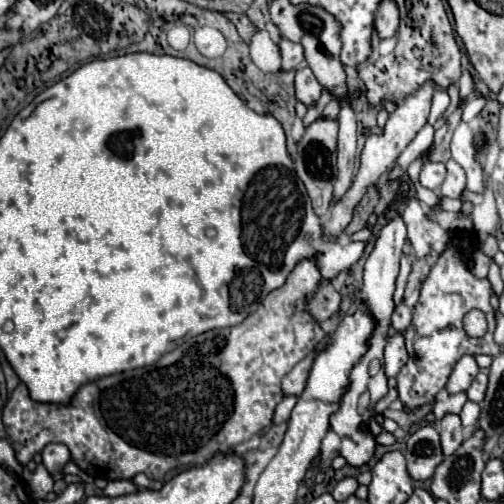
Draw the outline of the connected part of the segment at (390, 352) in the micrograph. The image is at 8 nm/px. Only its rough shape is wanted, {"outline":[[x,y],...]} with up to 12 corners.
{"outline":[[394,331],[384,349],[386,377],[396,377],[406,365],[404,335]]}

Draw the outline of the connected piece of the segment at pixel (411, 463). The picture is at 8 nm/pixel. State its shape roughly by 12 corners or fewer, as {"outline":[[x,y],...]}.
{"outline":[[432,425],[414,431],[404,457],[412,479],[430,479],[444,461]]}

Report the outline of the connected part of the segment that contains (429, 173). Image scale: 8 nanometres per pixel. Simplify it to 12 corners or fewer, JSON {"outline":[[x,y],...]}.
{"outline":[[424,163],[420,185],[434,191],[444,183],[444,163]]}

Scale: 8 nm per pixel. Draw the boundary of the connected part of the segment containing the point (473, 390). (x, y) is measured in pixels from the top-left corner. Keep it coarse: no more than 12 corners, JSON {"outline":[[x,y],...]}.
{"outline":[[480,371],[466,391],[468,399],[482,403],[488,377]]}

